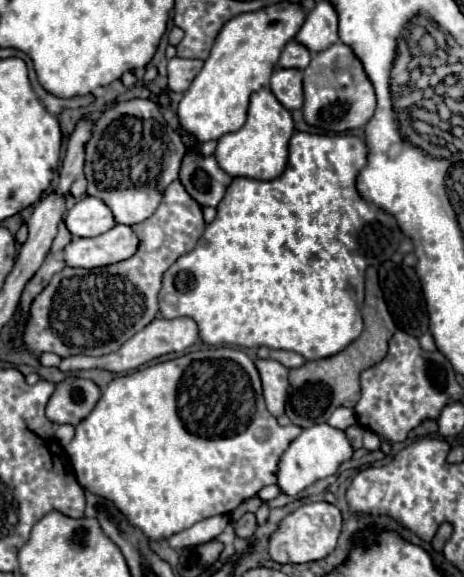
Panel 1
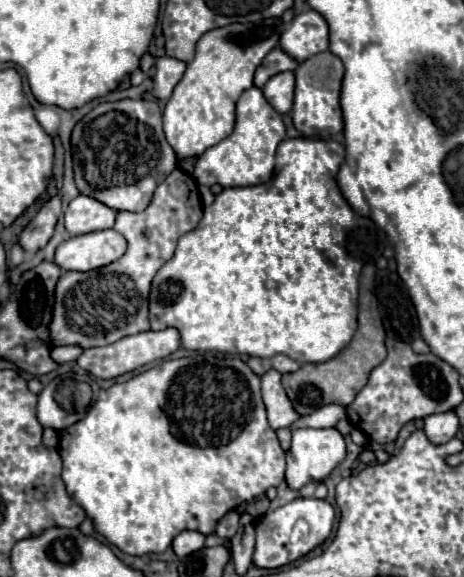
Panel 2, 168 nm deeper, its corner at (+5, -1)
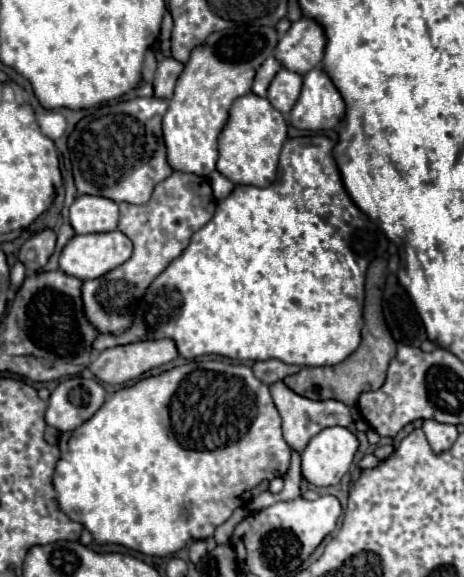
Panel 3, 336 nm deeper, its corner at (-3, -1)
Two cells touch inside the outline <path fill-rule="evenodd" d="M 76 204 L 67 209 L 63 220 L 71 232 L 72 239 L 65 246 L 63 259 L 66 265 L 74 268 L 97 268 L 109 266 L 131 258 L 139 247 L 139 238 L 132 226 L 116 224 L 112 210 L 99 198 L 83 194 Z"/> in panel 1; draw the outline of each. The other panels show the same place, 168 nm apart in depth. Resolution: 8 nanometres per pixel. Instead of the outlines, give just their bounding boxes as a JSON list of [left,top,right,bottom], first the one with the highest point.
[[63,194,116,238],[63,224,139,268]]

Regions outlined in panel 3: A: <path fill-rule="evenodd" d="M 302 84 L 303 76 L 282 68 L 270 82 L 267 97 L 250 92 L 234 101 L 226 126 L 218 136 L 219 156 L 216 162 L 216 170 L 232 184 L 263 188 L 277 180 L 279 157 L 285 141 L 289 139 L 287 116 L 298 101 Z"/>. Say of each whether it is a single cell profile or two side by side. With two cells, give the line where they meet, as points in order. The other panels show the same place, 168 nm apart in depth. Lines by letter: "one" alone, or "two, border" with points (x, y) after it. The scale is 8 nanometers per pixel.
A: two, border (267, 97), (267, 100), (274, 107), (287, 115)

